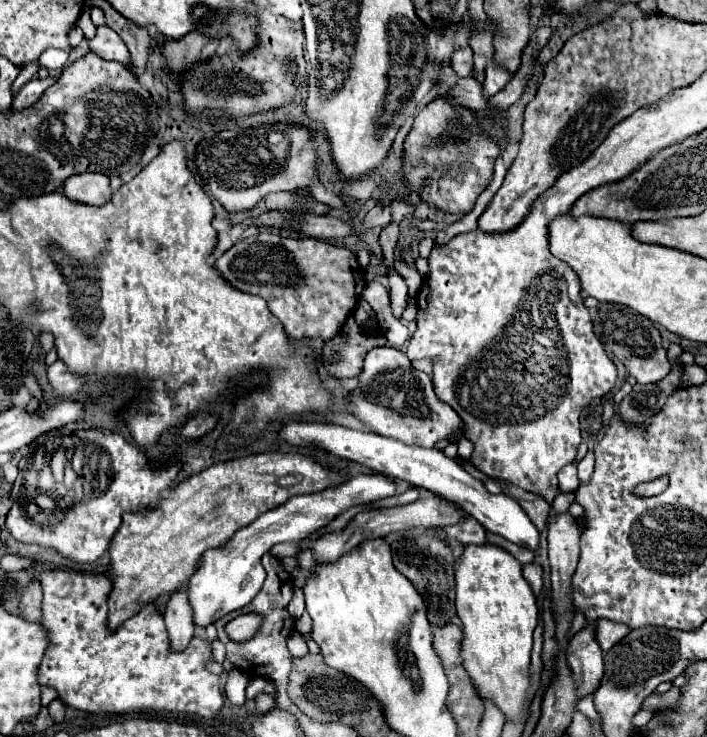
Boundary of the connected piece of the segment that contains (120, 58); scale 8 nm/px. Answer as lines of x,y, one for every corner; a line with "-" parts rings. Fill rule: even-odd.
105,25
97,27
97,35
89,41
89,47
93,53
103,57
105,61
117,61
123,65
131,63
129,51
127,51
127,45
123,43
123,39
119,39
119,35

